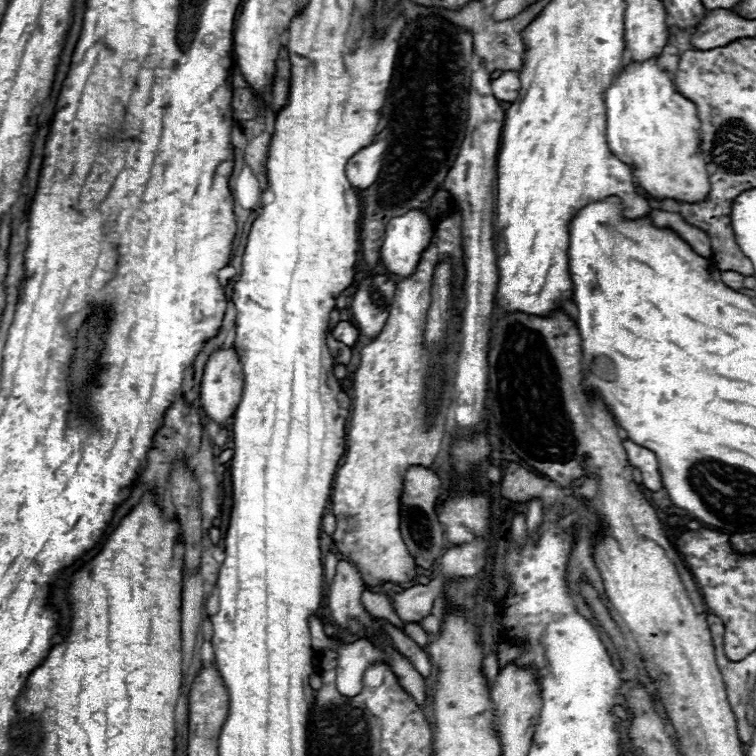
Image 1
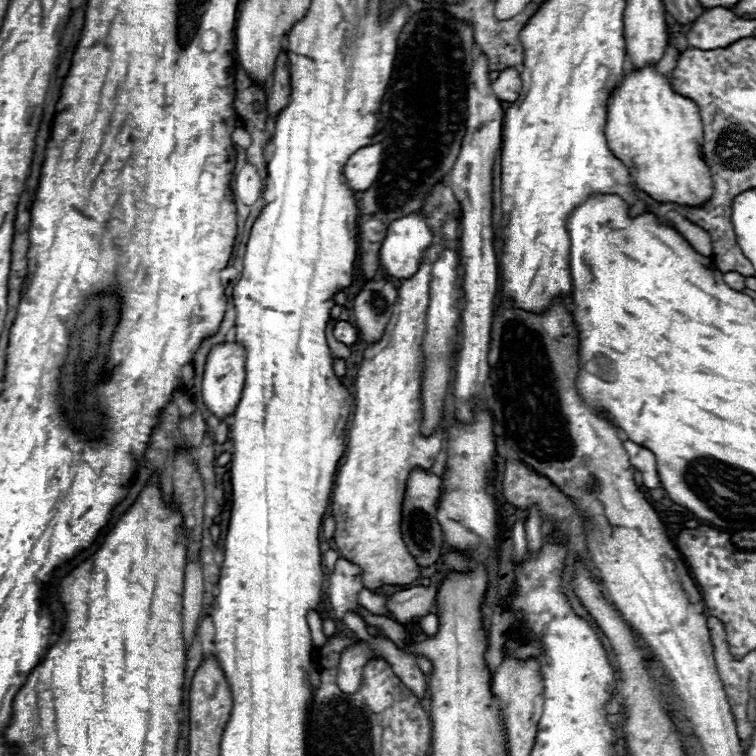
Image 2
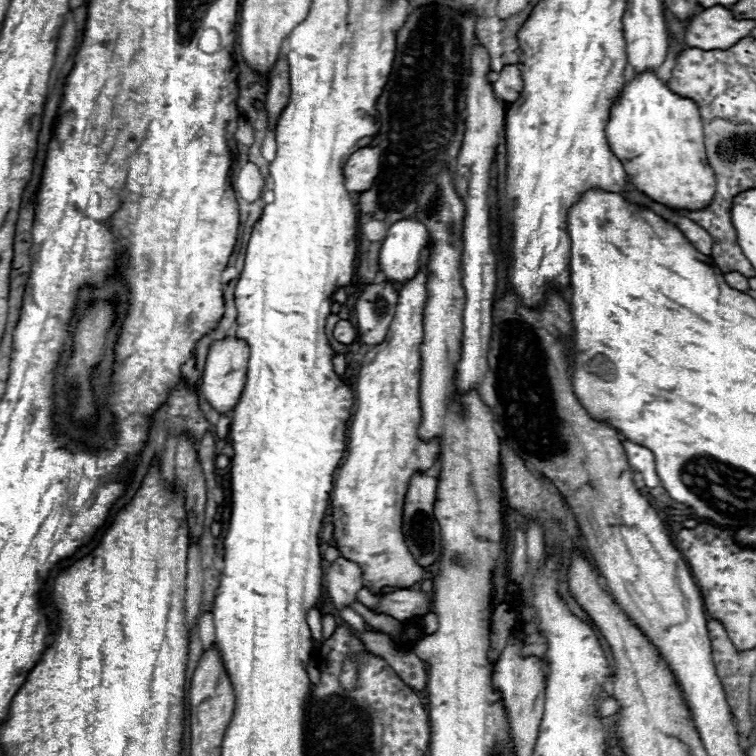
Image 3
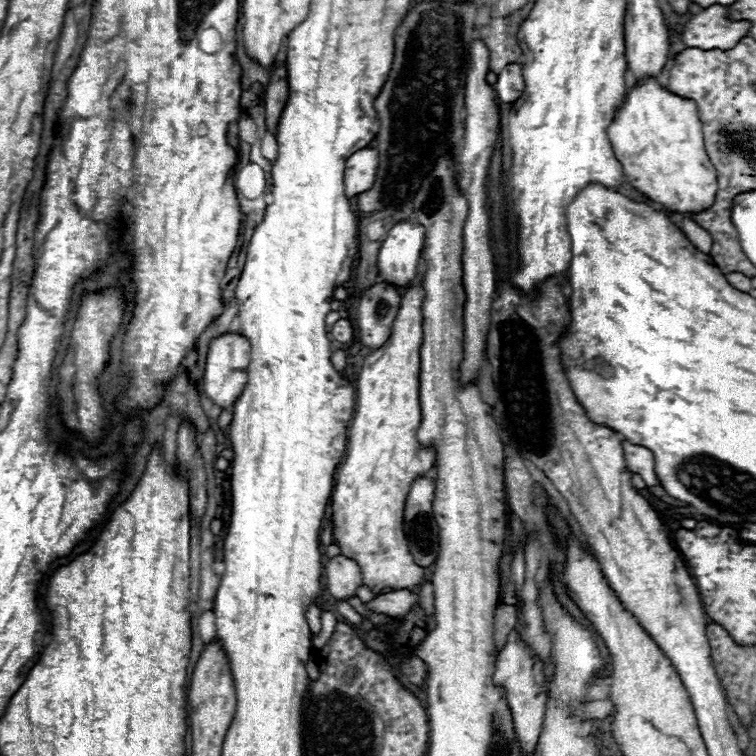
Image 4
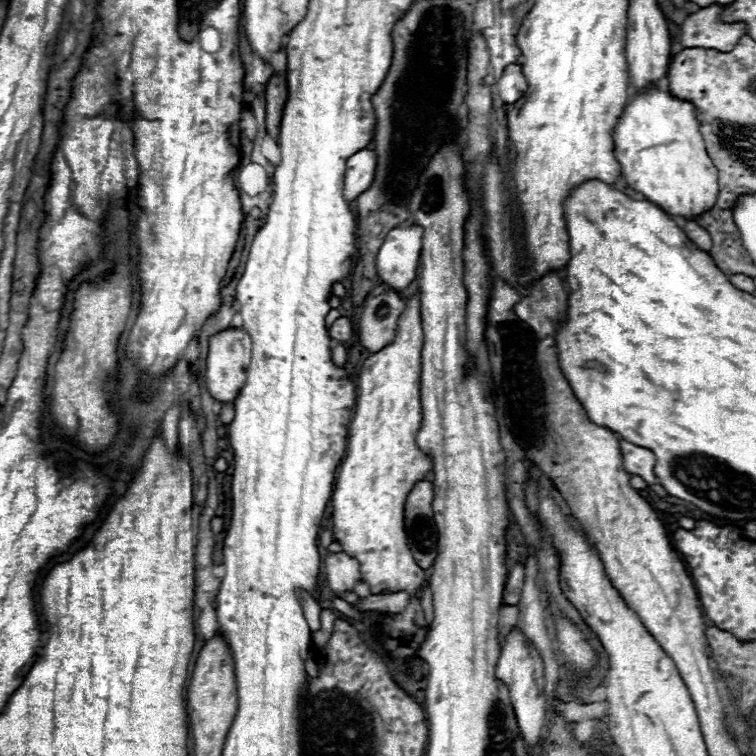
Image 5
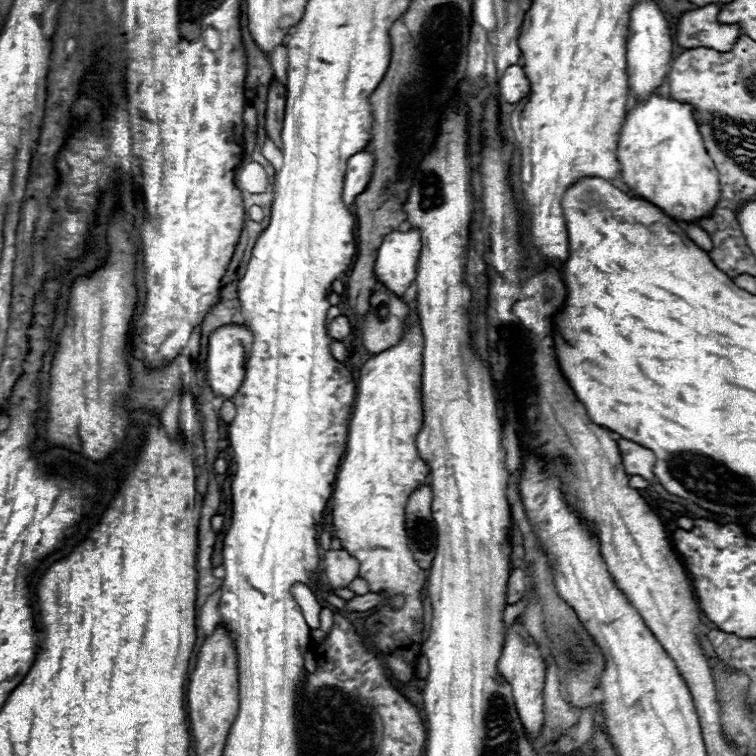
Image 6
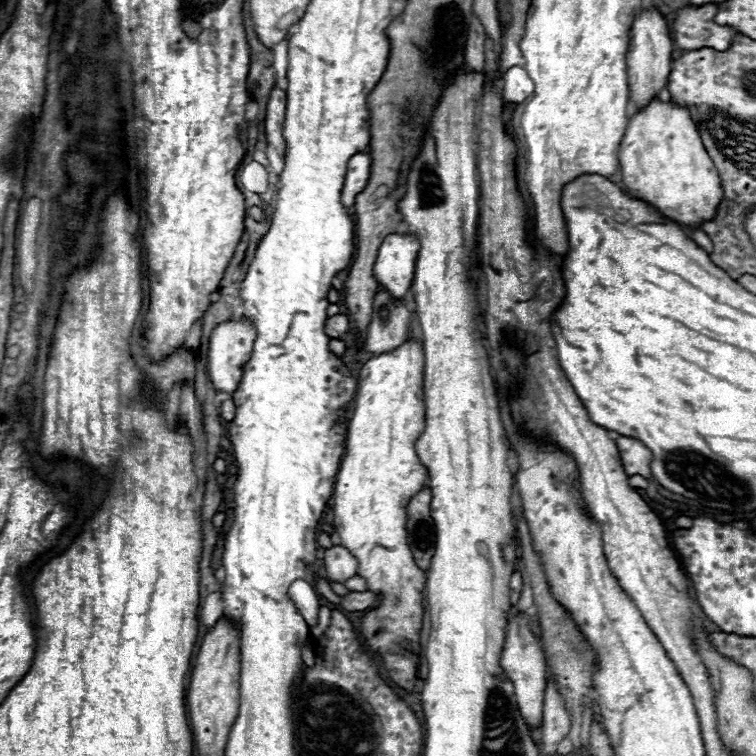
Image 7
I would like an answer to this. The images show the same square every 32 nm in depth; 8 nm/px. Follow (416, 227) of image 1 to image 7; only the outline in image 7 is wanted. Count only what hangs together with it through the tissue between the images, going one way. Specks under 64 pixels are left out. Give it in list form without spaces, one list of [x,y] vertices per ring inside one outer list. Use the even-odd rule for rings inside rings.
[[[394,232],[384,238],[374,264],[374,276],[394,298],[402,298],[412,284],[418,250],[416,234]]]

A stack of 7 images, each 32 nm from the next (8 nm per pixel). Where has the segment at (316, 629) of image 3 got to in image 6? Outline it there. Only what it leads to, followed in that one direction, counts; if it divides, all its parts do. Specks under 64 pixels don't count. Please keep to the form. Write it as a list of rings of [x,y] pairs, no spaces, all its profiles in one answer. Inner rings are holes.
[[[296,584],[294,588],[292,588],[292,592],[294,592],[294,598],[298,600],[298,604],[300,604],[300,608],[302,608],[302,614],[304,614],[304,618],[306,618],[306,622],[308,622],[308,626],[312,628],[312,630],[316,630],[318,626],[320,626],[320,604],[318,604],[318,600],[316,600],[316,596],[312,594],[312,590],[310,588],[306,588],[304,584]]]

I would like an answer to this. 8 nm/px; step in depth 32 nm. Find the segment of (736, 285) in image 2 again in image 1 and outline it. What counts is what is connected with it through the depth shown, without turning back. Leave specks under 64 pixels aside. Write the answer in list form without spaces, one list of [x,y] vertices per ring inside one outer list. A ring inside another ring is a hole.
[[[720,272],[720,276],[722,276],[722,282],[728,288],[732,288],[732,290],[740,290],[742,288],[742,280],[744,280],[742,274],[738,274],[738,272]]]

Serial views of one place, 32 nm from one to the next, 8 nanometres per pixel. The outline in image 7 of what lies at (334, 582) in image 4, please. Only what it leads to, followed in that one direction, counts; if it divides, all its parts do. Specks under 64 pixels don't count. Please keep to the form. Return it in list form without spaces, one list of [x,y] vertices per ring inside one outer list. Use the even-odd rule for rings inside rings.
[[[342,546],[328,548],[324,552],[324,566],[326,566],[326,576],[338,584],[344,584],[352,576],[356,576],[358,570],[356,558],[350,556],[350,552]]]

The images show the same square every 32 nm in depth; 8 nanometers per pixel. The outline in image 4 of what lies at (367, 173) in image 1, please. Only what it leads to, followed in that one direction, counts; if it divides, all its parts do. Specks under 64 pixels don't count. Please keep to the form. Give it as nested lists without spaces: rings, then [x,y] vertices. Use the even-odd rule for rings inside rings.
[[[362,148],[354,152],[346,160],[344,170],[344,186],[348,196],[356,196],[358,192],[366,192],[370,184],[374,184],[378,172],[378,150],[376,148]]]

